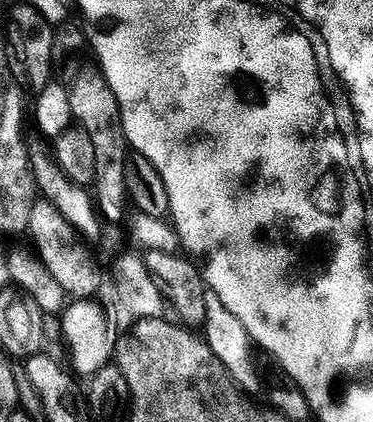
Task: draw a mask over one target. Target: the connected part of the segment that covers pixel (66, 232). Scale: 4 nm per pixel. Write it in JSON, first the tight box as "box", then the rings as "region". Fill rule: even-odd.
{"box":[26,198,100,298],"region":[[[43,198],[33,199],[26,236],[32,239],[38,260],[44,264],[58,285],[62,286],[65,294],[72,298],[92,298],[97,295],[96,291],[100,288],[100,272],[88,253],[89,245],[81,239],[74,226],[66,218],[62,218],[62,214],[50,201]]]}

